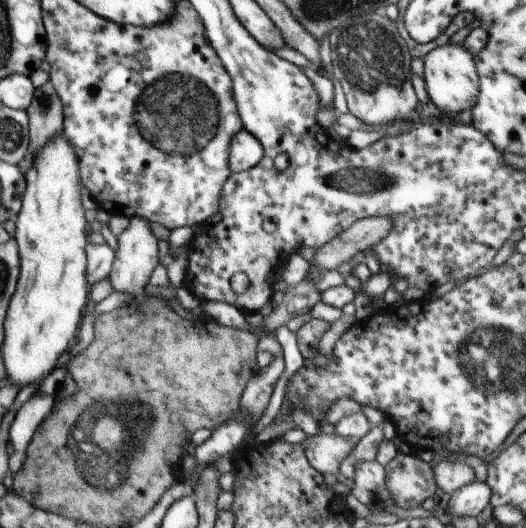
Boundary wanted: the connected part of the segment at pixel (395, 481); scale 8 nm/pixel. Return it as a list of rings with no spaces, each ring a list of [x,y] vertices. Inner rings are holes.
[[[399,452],[385,466],[385,471],[386,486],[403,508],[416,507],[439,493],[432,466],[420,459],[417,453],[406,455]]]

